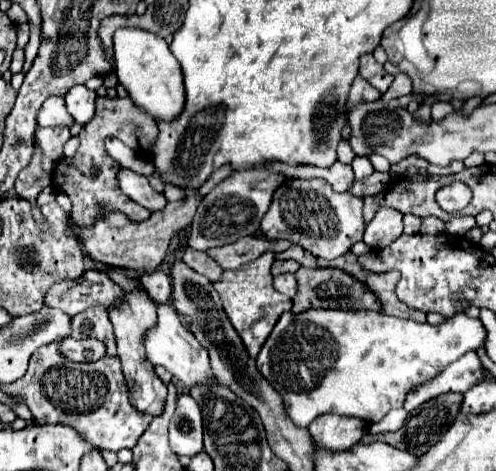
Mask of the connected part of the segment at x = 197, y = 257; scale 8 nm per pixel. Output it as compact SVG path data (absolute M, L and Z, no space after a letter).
M186 247L182 251L182 261L192 267L194 271L198 271L200 275L208 277L210 281L216 281L220 275L222 275L222 267L212 259L208 257L204 251L196 251L196 249L190 249Z

